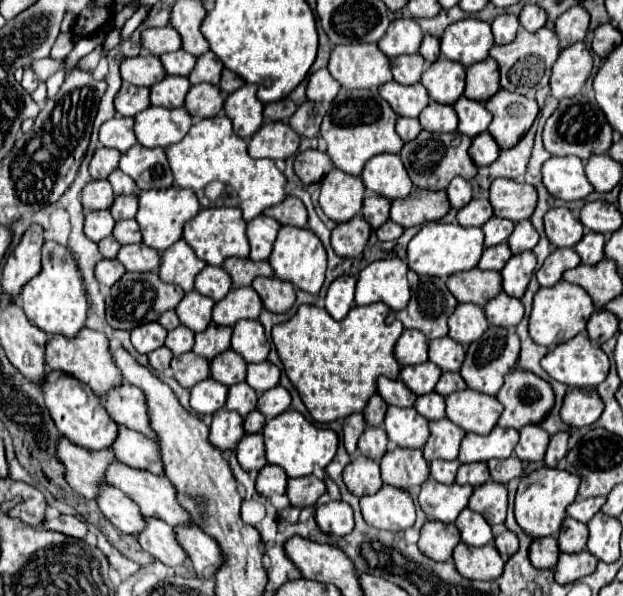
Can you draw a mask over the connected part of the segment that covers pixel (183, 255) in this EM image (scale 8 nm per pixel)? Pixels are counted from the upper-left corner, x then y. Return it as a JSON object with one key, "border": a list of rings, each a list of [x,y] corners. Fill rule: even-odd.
{"border":[[[179,239],[173,247],[161,253],[159,277],[165,283],[179,285],[183,291],[193,291],[193,281],[203,267],[205,263],[197,259],[193,249],[183,239]]]}

